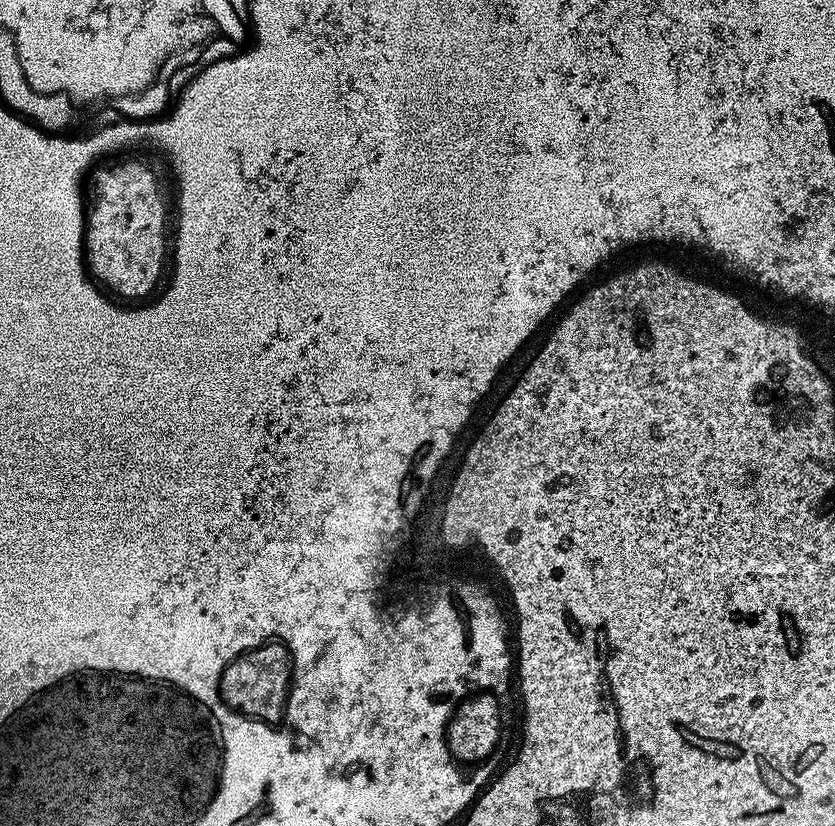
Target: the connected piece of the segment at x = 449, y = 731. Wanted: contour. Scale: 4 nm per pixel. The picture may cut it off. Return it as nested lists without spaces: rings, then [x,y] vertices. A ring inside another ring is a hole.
[[[509,667],[504,672],[504,680],[500,686],[464,687],[461,696],[456,696],[456,708],[448,707],[445,728],[440,728],[440,741],[446,742],[452,759],[467,766],[485,752],[488,756],[496,756],[500,752],[500,704],[508,704],[514,692],[514,672]]]

